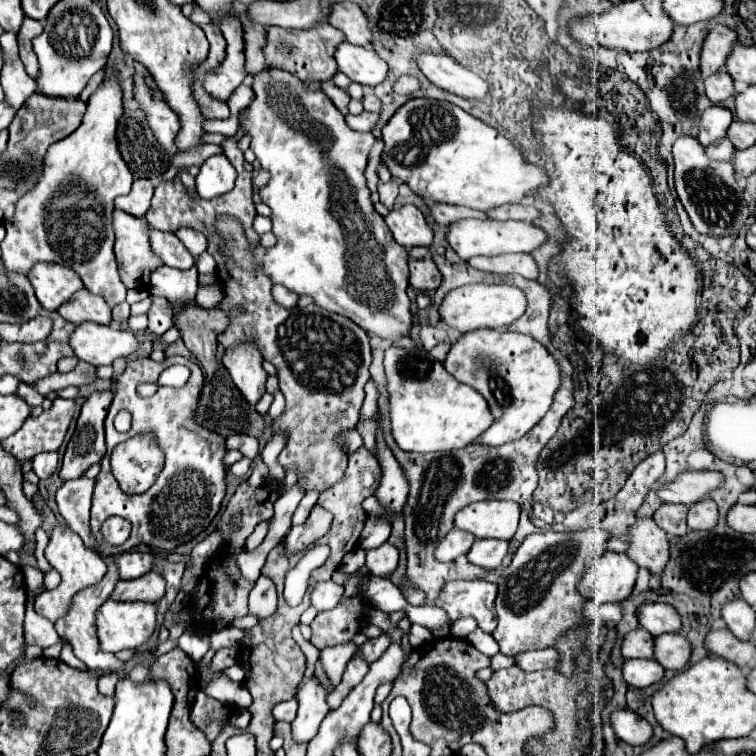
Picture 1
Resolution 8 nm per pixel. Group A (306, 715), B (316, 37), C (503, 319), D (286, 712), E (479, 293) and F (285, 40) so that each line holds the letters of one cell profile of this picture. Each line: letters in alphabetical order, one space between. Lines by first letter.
A
B F
C E
D

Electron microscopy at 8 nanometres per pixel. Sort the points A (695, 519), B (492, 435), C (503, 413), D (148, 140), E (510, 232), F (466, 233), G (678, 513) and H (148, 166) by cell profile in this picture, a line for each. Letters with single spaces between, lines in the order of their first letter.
A
B C
D H
E F
G

